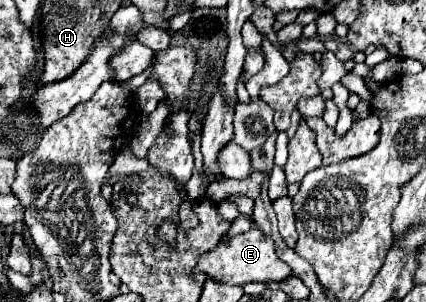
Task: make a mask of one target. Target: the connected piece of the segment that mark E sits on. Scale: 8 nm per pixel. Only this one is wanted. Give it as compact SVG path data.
M251 228L227 242L219 242L217 248L203 254L195 266L195 272L205 272L209 278L225 284L247 284L247 282L279 282L291 274L291 268L277 256L273 238L267 238L259 228Z

